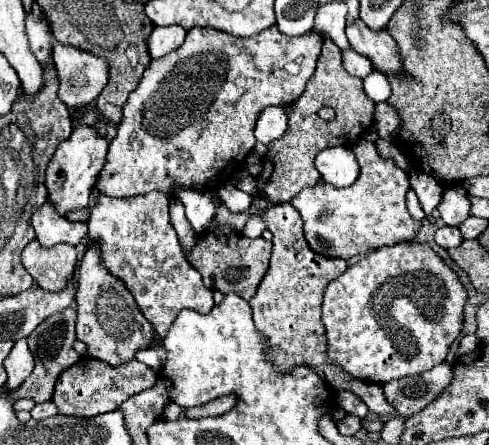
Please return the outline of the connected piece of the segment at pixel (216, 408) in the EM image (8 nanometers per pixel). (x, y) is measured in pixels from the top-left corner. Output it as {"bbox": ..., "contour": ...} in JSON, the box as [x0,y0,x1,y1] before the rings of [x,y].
{"bbox":[185,395,235,419],"contour":[[[225,395],[225,397],[217,397],[205,405],[199,407],[191,407],[185,411],[187,419],[201,419],[201,417],[215,417],[215,415],[223,415],[227,413],[233,405],[235,405],[235,397],[233,395]]]}

